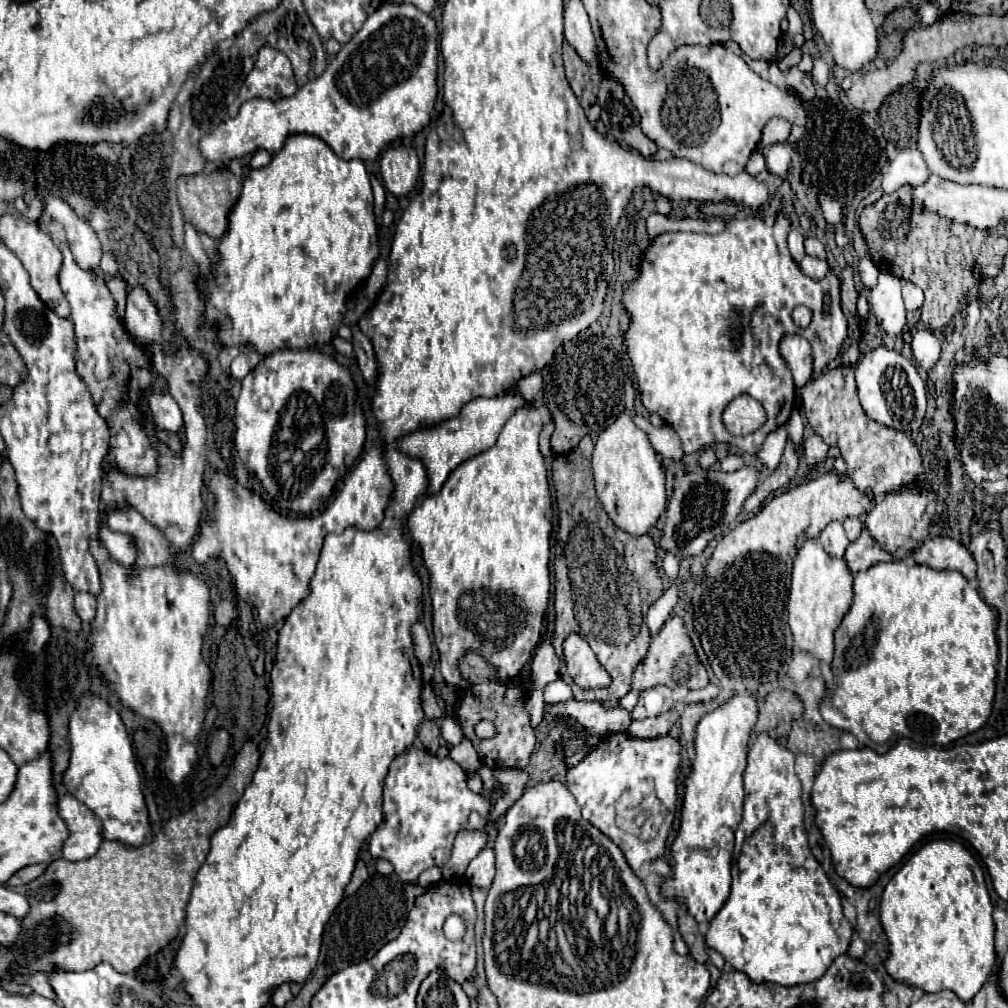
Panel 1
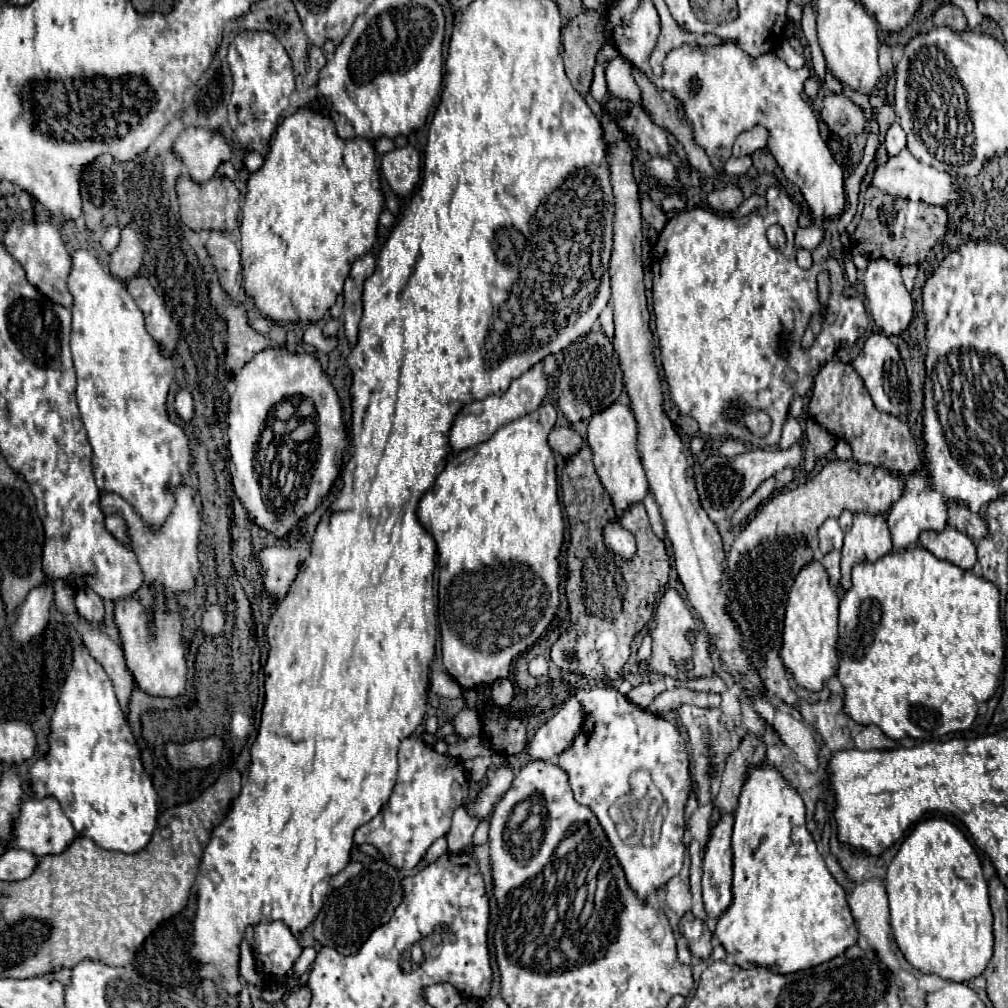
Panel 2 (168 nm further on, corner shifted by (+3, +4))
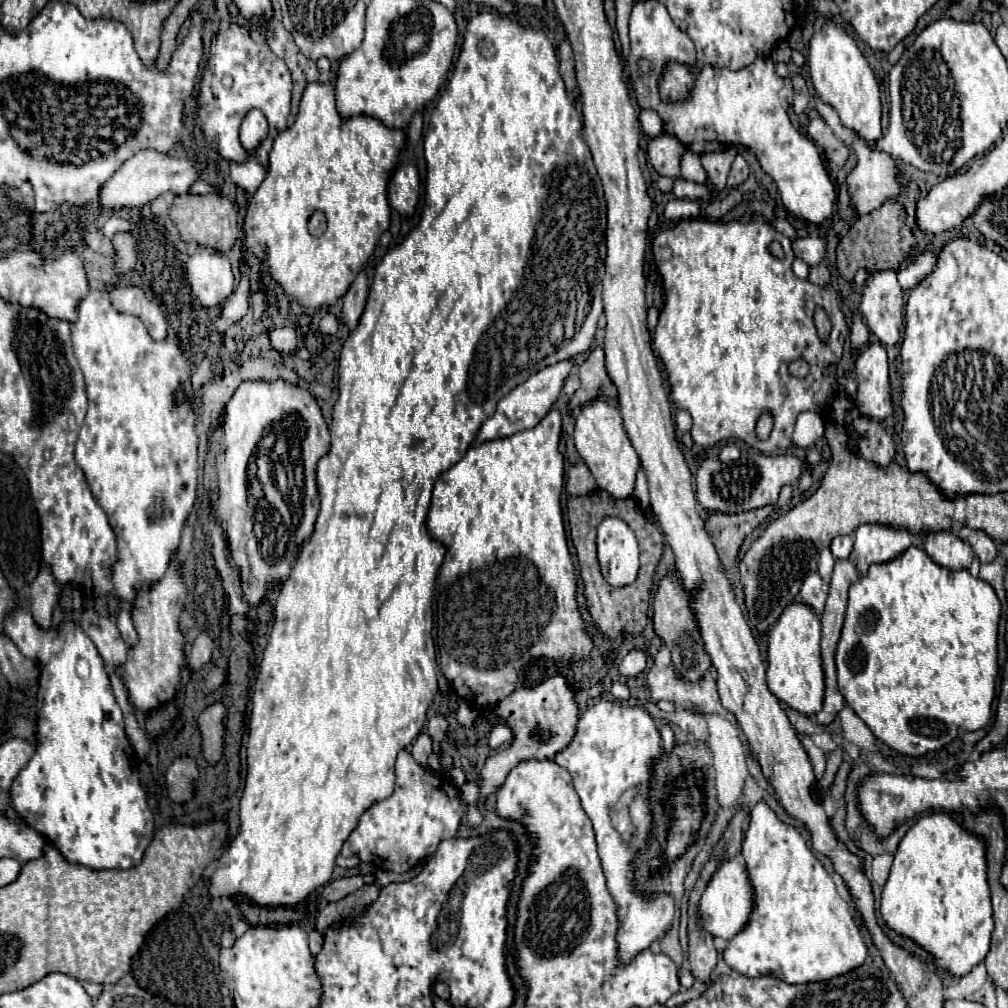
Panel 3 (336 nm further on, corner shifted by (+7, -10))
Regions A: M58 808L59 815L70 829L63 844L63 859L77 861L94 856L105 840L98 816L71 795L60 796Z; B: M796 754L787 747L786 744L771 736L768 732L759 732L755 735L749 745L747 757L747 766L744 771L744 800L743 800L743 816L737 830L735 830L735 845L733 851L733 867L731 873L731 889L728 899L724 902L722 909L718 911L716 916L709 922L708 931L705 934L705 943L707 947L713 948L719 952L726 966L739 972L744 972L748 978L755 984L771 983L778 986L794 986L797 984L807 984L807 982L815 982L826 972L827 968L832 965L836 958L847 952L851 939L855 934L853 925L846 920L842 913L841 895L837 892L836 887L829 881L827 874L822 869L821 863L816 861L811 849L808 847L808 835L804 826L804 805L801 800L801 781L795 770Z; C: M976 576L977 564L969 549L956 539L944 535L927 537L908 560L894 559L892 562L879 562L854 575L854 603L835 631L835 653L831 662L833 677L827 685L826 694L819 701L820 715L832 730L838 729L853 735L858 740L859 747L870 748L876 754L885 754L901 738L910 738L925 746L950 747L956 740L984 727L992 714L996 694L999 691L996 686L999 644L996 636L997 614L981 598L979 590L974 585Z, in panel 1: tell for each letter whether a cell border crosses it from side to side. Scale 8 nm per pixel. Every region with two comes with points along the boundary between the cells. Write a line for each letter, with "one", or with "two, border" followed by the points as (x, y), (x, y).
A: one
B: one
C: two, border (909, 559), (938, 570), (959, 571), (973, 584)

